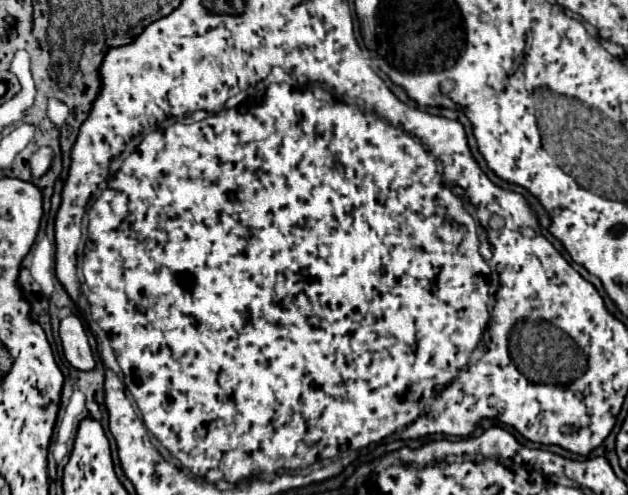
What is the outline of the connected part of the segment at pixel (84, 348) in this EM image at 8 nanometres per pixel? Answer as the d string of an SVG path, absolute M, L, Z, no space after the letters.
M67 316L61 320L59 336L63 342L65 358L71 366L75 366L81 372L89 372L95 368L95 360L87 342L87 334L77 316Z

